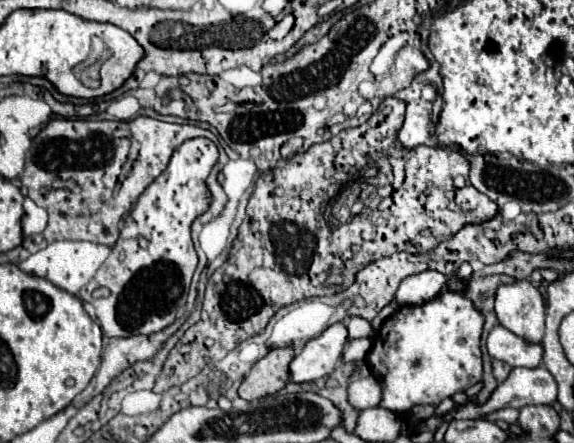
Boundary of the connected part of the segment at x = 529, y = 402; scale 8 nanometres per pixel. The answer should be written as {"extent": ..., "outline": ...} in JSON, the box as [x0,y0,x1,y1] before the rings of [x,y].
{"extent":[446,366,558,420],"outline":[[[538,366],[534,370],[526,370],[526,368],[514,368],[510,372],[510,376],[506,378],[506,382],[498,384],[498,388],[494,390],[494,394],[488,398],[486,404],[478,404],[478,402],[468,402],[466,406],[458,408],[458,410],[452,410],[446,420],[458,420],[458,418],[480,418],[484,414],[490,414],[494,410],[500,410],[500,408],[524,408],[524,406],[538,406],[538,404],[552,404],[556,400],[556,392],[558,392],[558,386],[556,386],[556,380],[554,376],[544,368],[544,366]]]}

